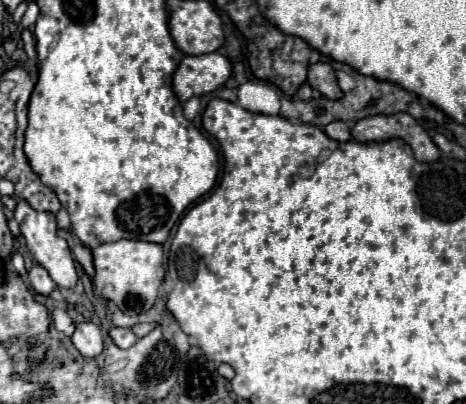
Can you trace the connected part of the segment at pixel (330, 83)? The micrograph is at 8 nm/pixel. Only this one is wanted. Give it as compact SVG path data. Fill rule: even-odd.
M328 62L310 64L310 68L308 68L308 84L312 88L316 88L318 92L322 92L326 98L336 100L336 98L342 96L342 90L338 88L338 82L336 82L334 68Z

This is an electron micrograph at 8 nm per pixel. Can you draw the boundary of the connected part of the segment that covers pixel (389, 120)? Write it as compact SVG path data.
M404 112L398 114L378 114L370 118L362 118L352 128L352 138L360 142L380 142L390 138L402 138L406 144L412 146L416 160L432 162L438 160L440 150L432 142L432 138L426 134L426 130Z

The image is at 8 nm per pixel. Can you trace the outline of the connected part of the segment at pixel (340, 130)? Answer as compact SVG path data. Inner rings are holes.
M336 120L336 122L326 124L326 126L324 126L324 132L326 132L330 138L340 140L340 142L344 142L344 140L350 138L350 128L348 128L348 124L342 122L342 120Z

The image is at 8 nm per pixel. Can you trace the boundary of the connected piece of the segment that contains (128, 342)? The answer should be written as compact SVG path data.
M112 326L108 334L110 334L112 342L114 342L118 348L130 348L130 346L136 342L136 336L132 334L130 328L118 328L118 326Z

